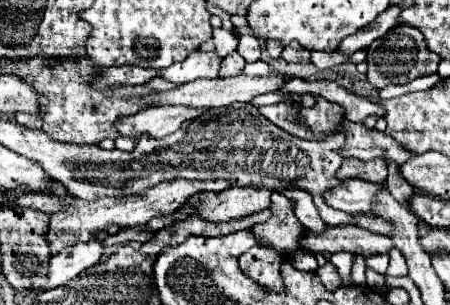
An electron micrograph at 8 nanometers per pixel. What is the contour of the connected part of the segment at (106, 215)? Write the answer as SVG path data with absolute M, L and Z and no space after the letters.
M176 178L172 182L162 182L154 188L148 188L144 192L140 192L138 196L130 196L130 198L100 198L94 202L86 202L86 200L76 200L76 204L66 206L60 214L52 216L48 234L46 234L46 244L50 254L58 254L60 250L72 248L78 242L92 242L98 238L100 230L106 230L108 226L116 224L116 226L140 226L146 224L150 218L158 216L160 212L172 212L178 210L192 194L196 192L204 192L204 190L226 190L230 188L228 180L206 180L206 182L190 182L190 180L182 180Z

